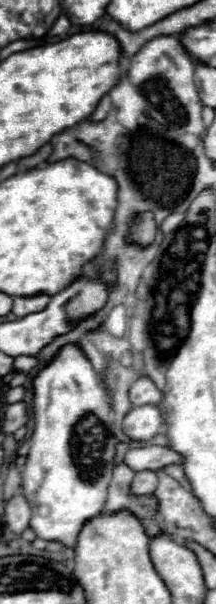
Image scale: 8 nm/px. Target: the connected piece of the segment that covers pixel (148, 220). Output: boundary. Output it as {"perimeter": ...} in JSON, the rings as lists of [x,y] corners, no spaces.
{"perimeter":[[[145,213],[145,215],[141,215],[139,223],[131,225],[129,239],[135,241],[135,243],[141,243],[141,245],[149,245],[149,243],[153,243],[155,233],[157,233],[157,225],[153,221],[153,215]]]}

